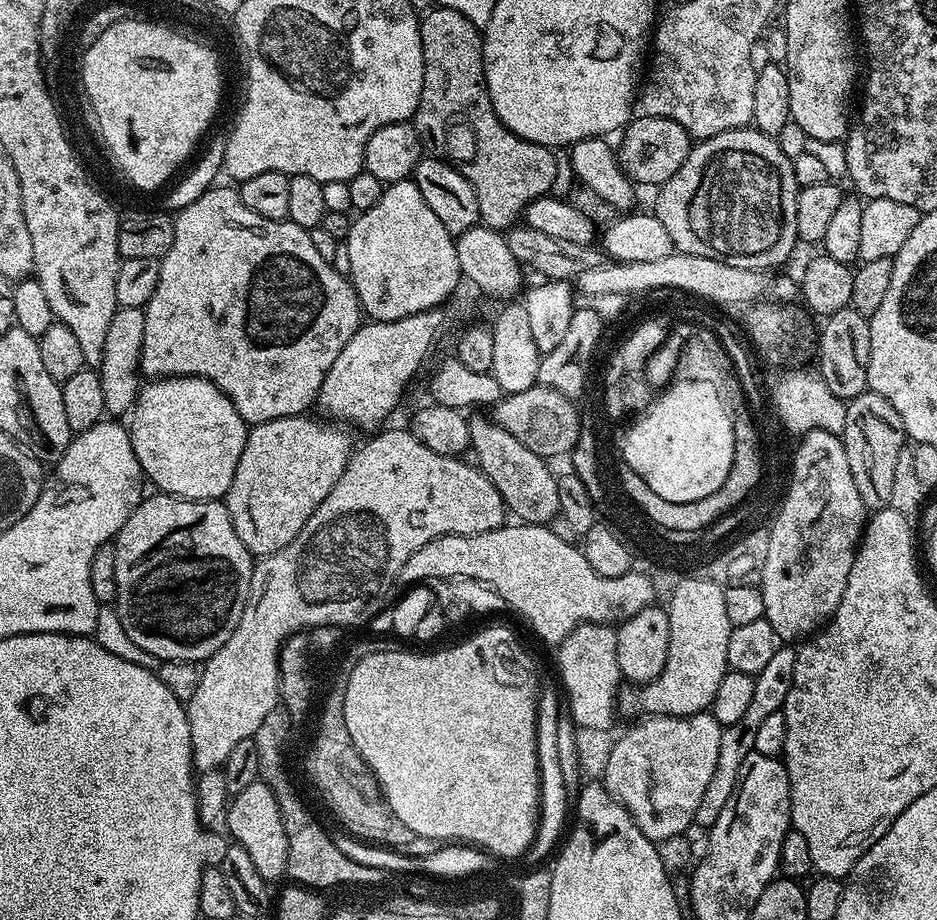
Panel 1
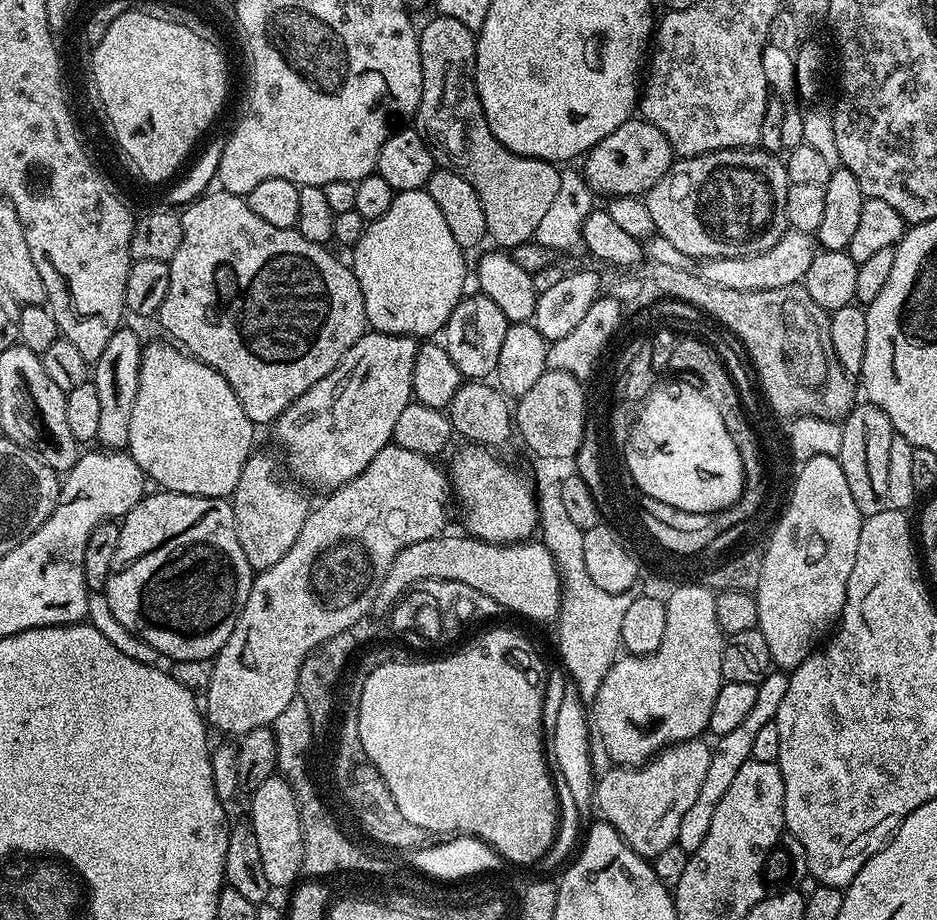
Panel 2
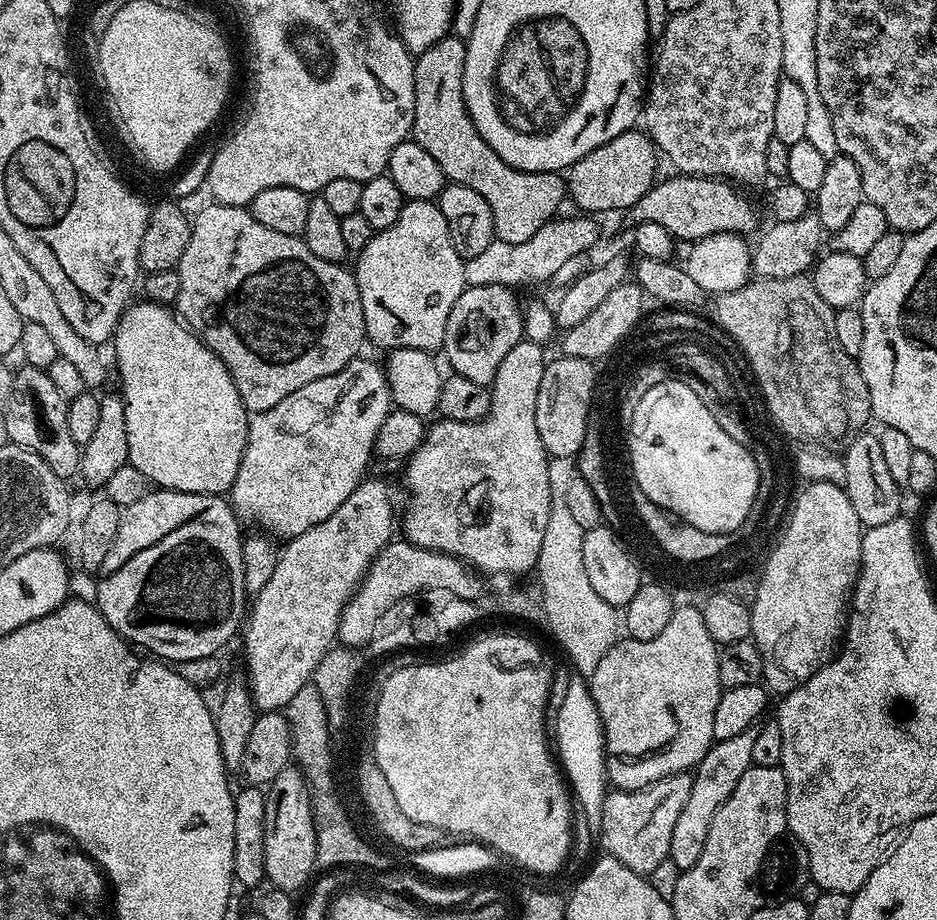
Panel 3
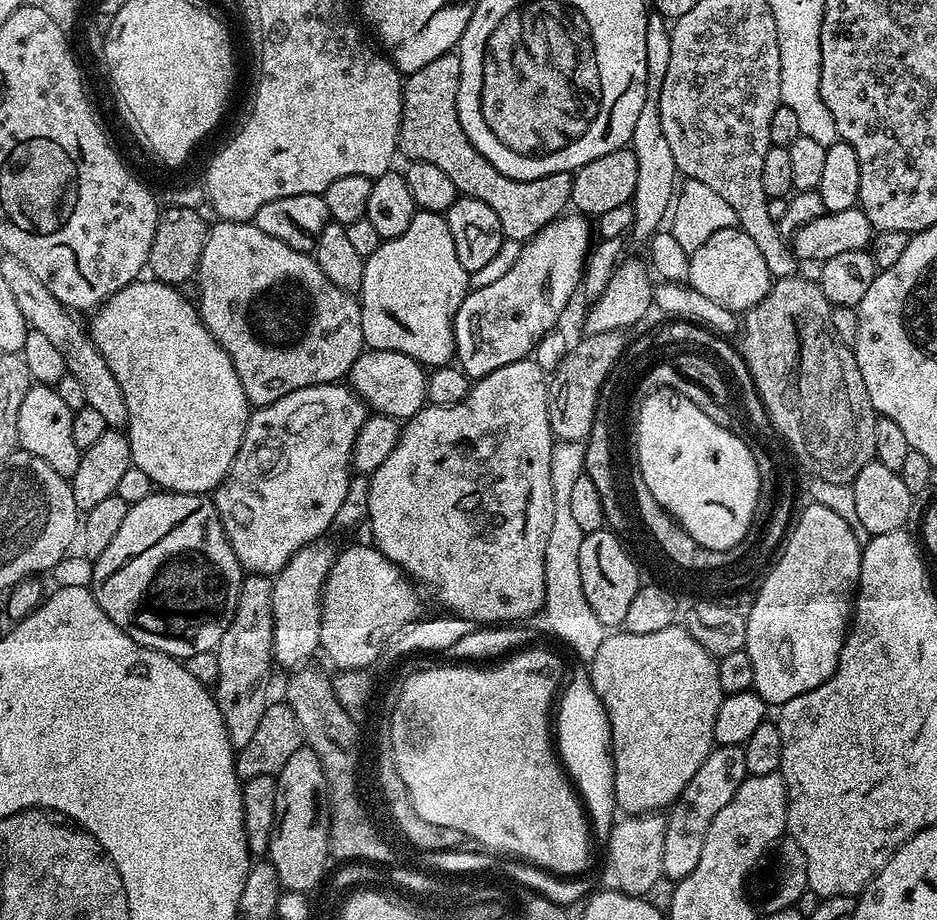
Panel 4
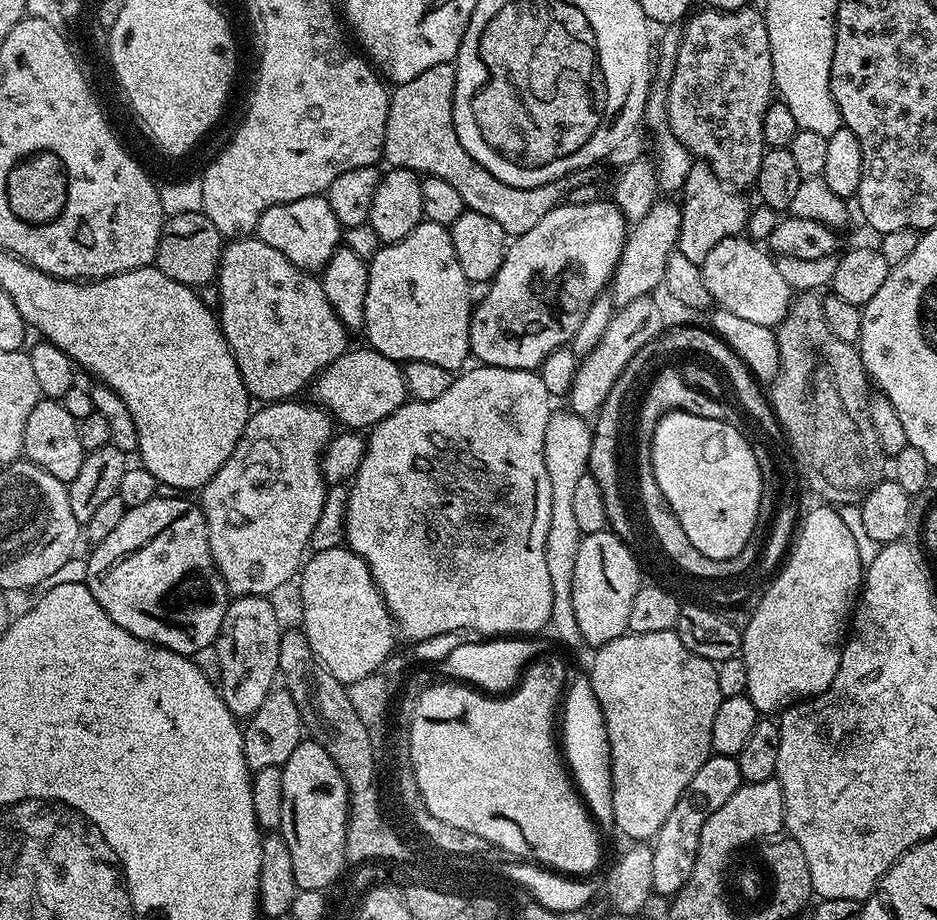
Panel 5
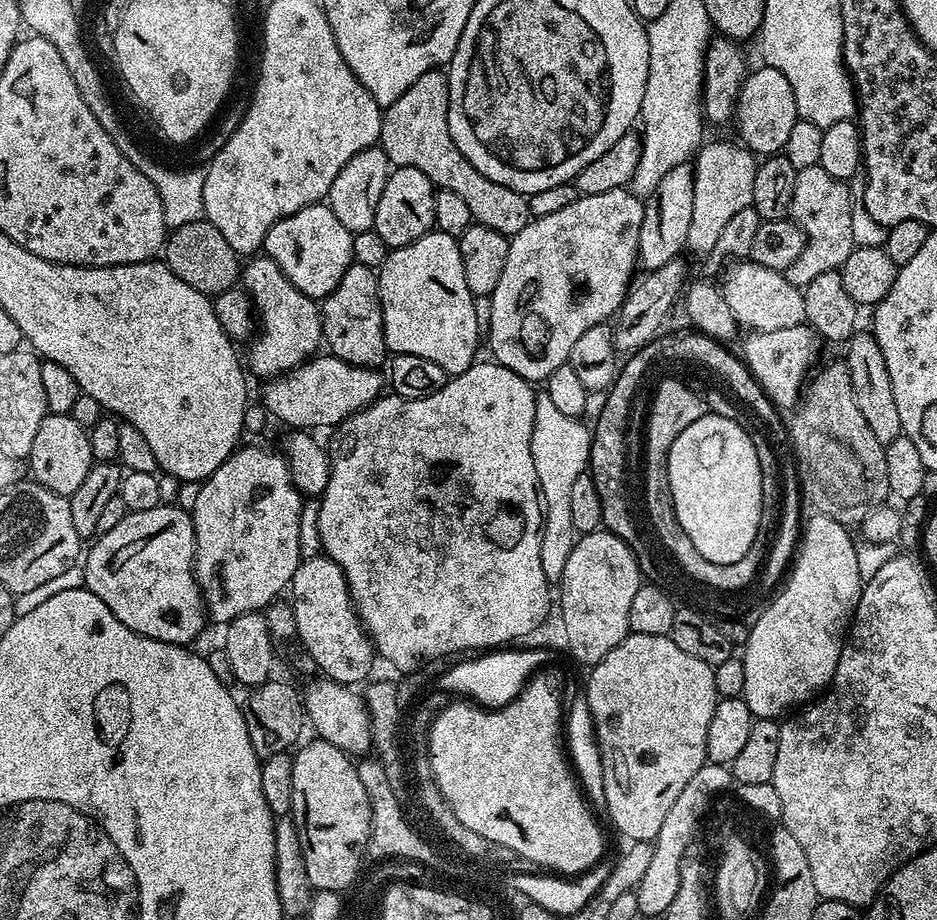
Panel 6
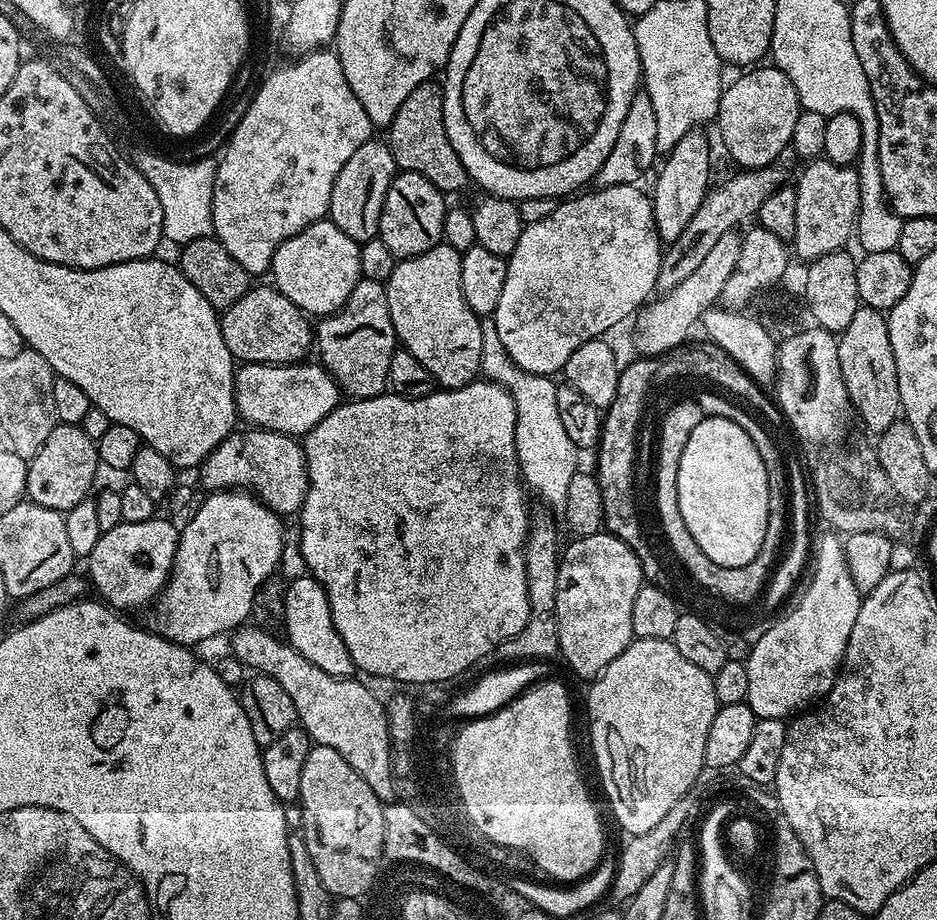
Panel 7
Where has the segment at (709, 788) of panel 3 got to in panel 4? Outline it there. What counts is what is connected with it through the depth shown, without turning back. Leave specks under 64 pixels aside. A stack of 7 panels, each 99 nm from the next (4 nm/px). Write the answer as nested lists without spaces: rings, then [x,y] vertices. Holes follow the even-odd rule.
[[[716,746],[698,766],[698,771],[690,782],[686,782],[686,790],[682,790],[679,800],[666,812],[666,842],[662,842],[662,870],[669,880],[675,882],[686,878],[694,866],[698,866],[698,858],[702,858],[702,846],[706,842],[706,830],[710,830],[710,822],[714,822],[714,814],[734,798],[738,786],[748,777],[746,770],[746,754],[740,746]]]

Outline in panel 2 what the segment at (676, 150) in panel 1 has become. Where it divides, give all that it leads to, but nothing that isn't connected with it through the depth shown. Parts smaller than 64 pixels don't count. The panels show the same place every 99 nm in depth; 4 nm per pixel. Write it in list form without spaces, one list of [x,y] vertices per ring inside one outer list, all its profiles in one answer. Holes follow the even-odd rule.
[[[630,118],[622,122],[614,134],[606,134],[602,142],[596,143],[582,163],[583,176],[593,193],[602,194],[604,198],[643,197],[672,169],[674,153],[666,134],[662,134],[658,126],[643,118]]]

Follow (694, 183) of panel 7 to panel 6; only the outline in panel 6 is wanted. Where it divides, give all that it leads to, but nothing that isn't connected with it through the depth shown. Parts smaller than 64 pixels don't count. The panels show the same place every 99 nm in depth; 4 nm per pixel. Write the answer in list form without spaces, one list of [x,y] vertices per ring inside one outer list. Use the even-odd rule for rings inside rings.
[[[691,163],[674,166],[658,182],[654,194],[647,197],[644,203],[641,233],[638,234],[637,254],[641,269],[653,272],[658,266],[677,259],[687,249],[687,234],[690,233],[690,218],[693,217],[694,172]]]

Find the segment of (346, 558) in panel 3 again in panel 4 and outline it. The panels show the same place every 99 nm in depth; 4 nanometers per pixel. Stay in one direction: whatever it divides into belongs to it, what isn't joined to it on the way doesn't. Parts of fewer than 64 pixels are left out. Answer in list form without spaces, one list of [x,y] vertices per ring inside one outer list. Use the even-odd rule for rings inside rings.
[[[317,542],[315,544],[307,544],[302,546],[302,550],[298,550],[290,558],[290,562],[286,562],[286,566],[282,571],[276,573],[272,582],[272,609],[274,610],[274,646],[272,654],[277,665],[280,664],[287,670],[295,670],[301,666],[307,665],[308,660],[320,648],[320,602],[324,599],[324,583],[328,577],[328,571],[334,559],[334,549],[324,544],[325,542]]]

